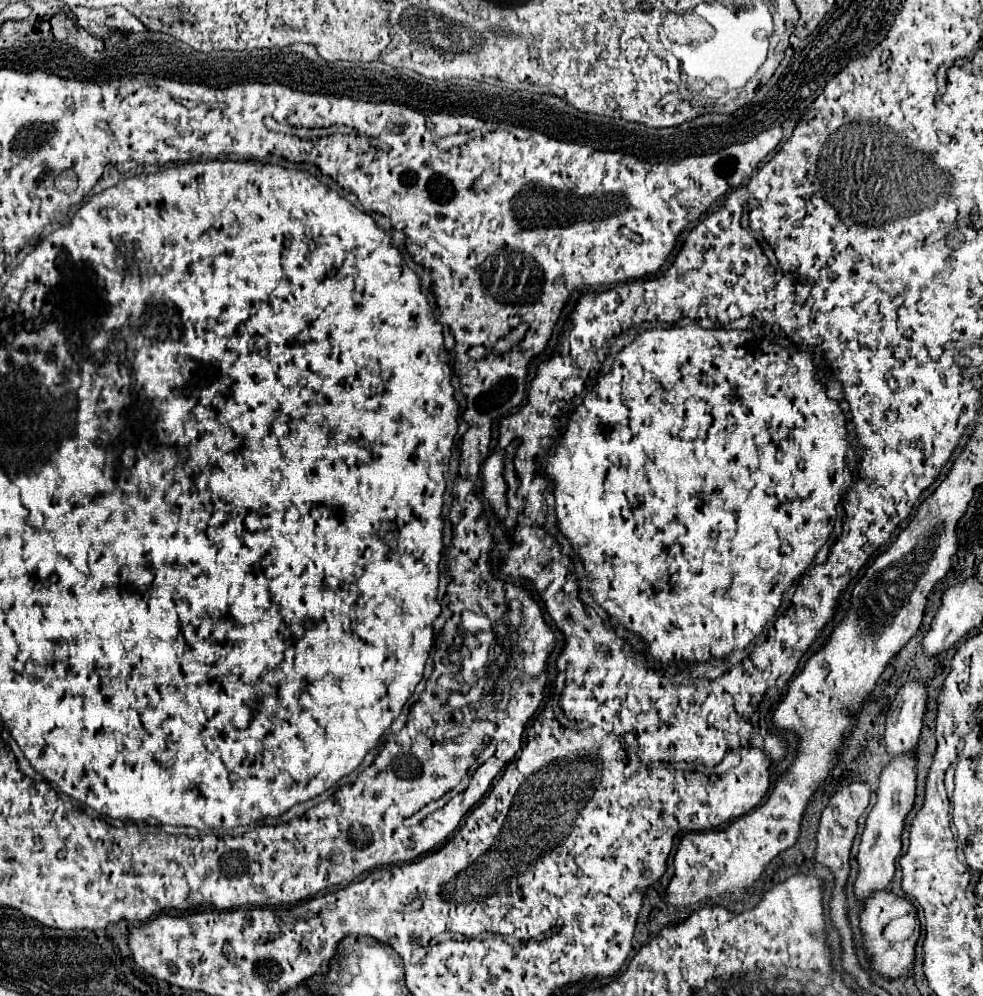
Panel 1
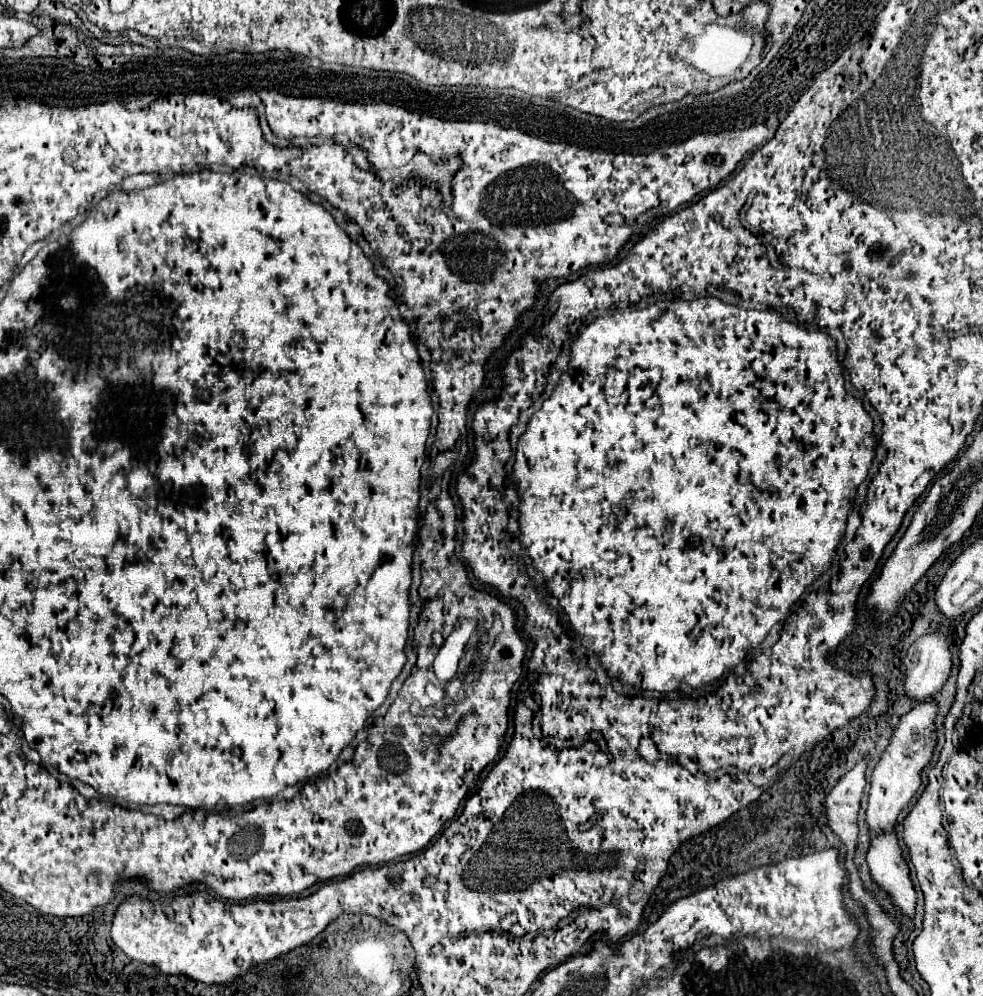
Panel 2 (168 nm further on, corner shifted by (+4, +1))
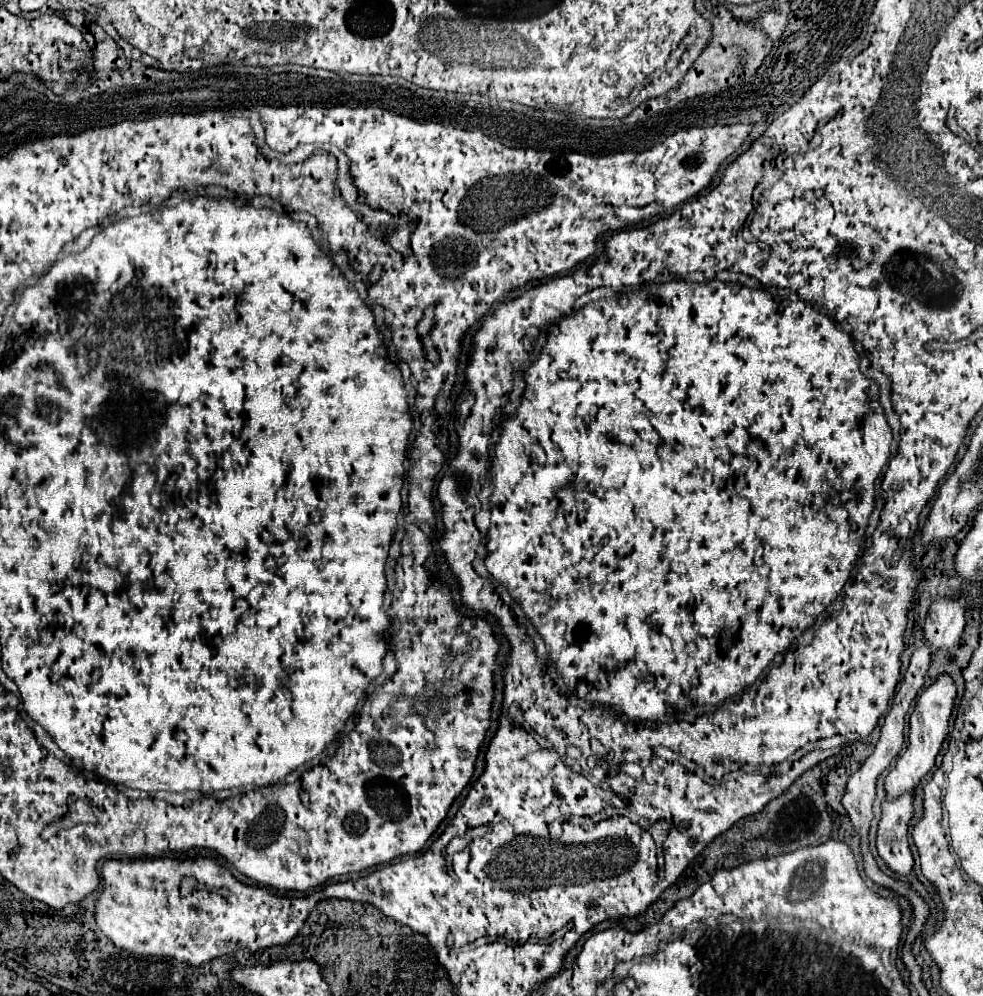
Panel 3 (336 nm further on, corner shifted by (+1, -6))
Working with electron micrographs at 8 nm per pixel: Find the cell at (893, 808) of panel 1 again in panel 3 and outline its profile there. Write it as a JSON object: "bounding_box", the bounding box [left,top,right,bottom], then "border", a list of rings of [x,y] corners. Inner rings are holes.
{"bounding_box":[885,675,957,801],"border":[[[939,675],[937,681],[917,697],[917,705],[911,713],[911,729],[909,729],[907,751],[901,757],[897,757],[895,767],[885,777],[885,801],[913,791],[919,785],[919,781],[933,769],[935,759],[941,751],[941,743],[945,741],[947,731],[949,731],[949,717],[953,711],[955,695],[957,693],[955,693],[953,679],[949,675]]]}

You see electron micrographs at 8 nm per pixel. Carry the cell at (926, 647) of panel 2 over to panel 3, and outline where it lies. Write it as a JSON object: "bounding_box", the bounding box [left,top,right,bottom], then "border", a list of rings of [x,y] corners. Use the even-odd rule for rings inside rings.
{"bounding_box":[923,599,965,653],"border":[[[937,599],[923,625],[923,643],[931,647],[931,653],[937,653],[941,649],[949,649],[959,643],[959,637],[965,627],[965,599]]]}

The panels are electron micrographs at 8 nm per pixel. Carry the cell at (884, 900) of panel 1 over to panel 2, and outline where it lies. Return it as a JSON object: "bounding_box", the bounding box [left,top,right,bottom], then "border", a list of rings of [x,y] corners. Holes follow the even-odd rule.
{"bounding_box":[866,830,916,916],"border":[[[896,830],[876,832],[870,840],[870,852],[866,860],[874,882],[892,894],[896,908],[904,916],[914,916],[916,890],[912,886],[910,870],[900,850]]]}

